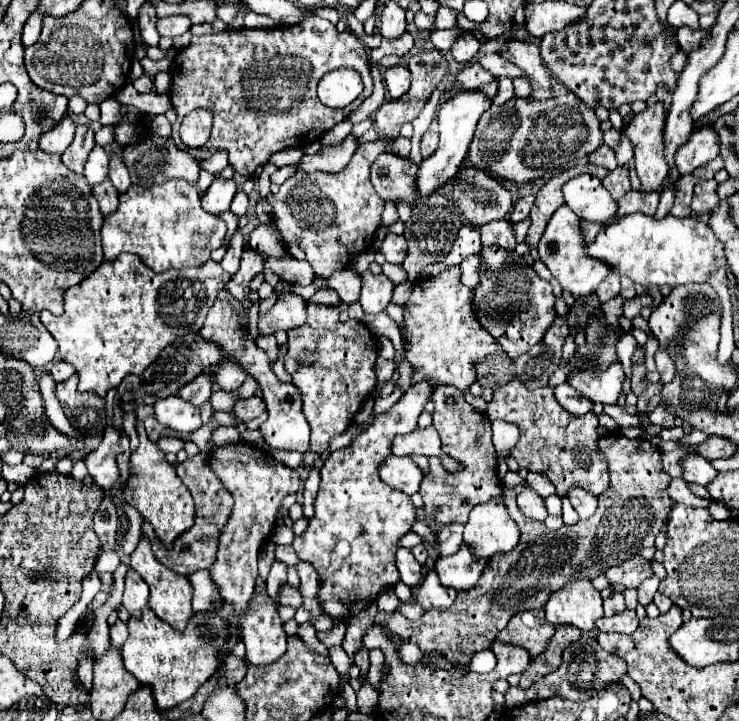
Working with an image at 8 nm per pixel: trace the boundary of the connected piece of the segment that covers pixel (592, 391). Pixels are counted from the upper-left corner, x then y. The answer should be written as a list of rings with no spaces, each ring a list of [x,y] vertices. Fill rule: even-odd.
[[[620,360],[606,370],[574,370],[574,374],[568,374],[568,384],[598,404],[616,404],[622,382],[624,370]]]

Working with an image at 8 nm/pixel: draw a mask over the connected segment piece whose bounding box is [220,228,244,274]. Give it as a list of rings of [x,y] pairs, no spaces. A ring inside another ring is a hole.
[[[240,228],[232,234],[230,238],[230,244],[226,248],[226,254],[220,262],[220,266],[228,272],[228,274],[234,274],[238,270],[238,264],[240,264],[240,256],[242,256],[242,250],[244,250],[244,236],[240,232]]]

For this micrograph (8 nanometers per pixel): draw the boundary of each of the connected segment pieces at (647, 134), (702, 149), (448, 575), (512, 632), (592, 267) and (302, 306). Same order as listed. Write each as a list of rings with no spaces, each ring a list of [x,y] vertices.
[[[658,100],[646,110],[636,114],[626,130],[634,144],[636,172],[642,180],[642,190],[660,190],[662,180],[668,176],[670,166],[664,156],[664,128],[666,108]]]
[[[702,124],[700,128],[692,130],[690,138],[678,148],[676,168],[684,176],[694,172],[698,166],[708,164],[716,156],[718,156],[718,136],[714,134],[714,126]]]
[[[462,542],[460,550],[448,558],[438,558],[434,564],[434,570],[444,586],[456,588],[456,590],[468,590],[474,588],[482,570],[486,568],[486,562],[482,558],[474,558],[470,554],[470,546]]]
[[[524,610],[520,614],[514,614],[508,622],[508,626],[498,632],[498,640],[512,642],[530,652],[530,656],[536,656],[544,650],[546,642],[552,638],[554,626],[546,622],[544,610]]]
[[[562,204],[550,218],[546,232],[540,238],[538,252],[540,252],[540,260],[550,268],[552,276],[560,282],[562,288],[570,290],[572,296],[590,294],[610,274],[610,266],[606,266],[606,262],[598,262],[598,258],[590,258],[586,254],[586,242],[580,228],[580,218],[566,204]]]
[[[282,292],[272,310],[260,318],[258,330],[262,334],[274,334],[276,330],[290,330],[306,324],[306,300],[294,292]]]

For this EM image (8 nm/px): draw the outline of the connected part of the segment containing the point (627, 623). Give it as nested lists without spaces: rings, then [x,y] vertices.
[[[624,610],[620,614],[614,614],[610,618],[600,618],[596,622],[596,628],[600,632],[620,632],[620,634],[634,634],[638,628],[638,616],[634,610]]]

